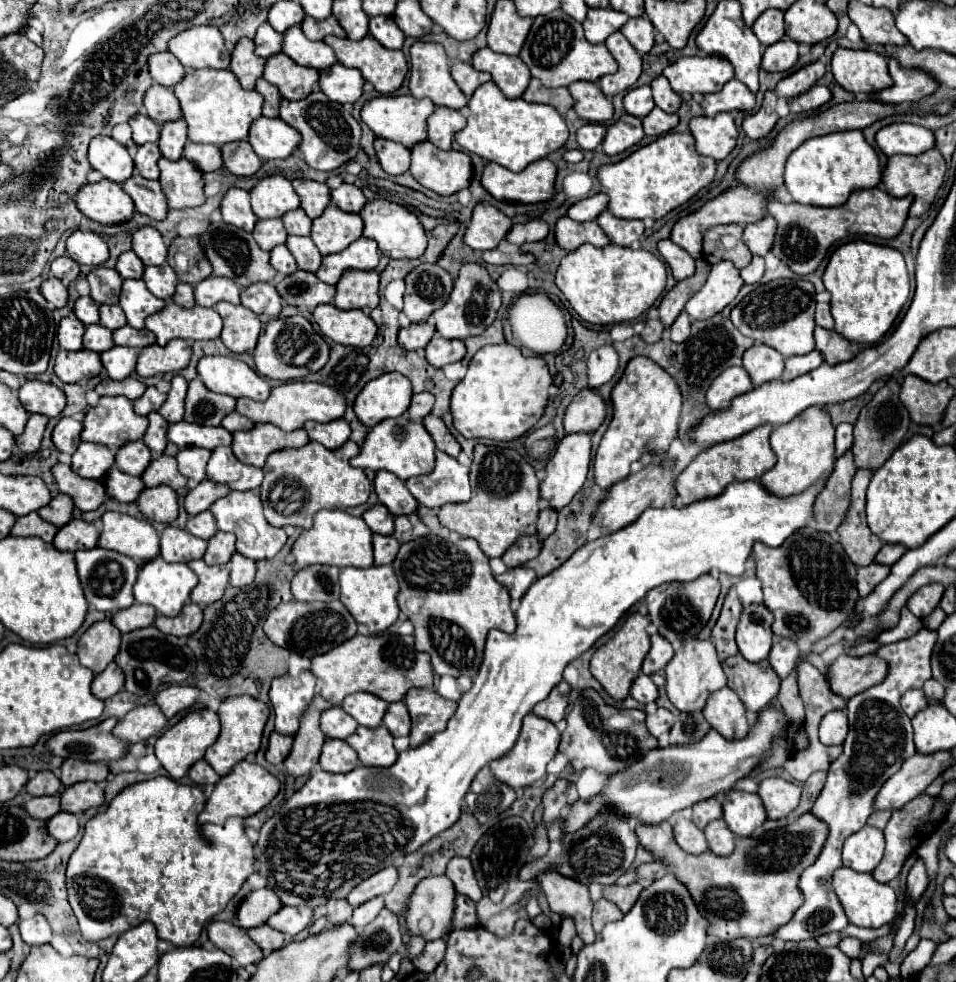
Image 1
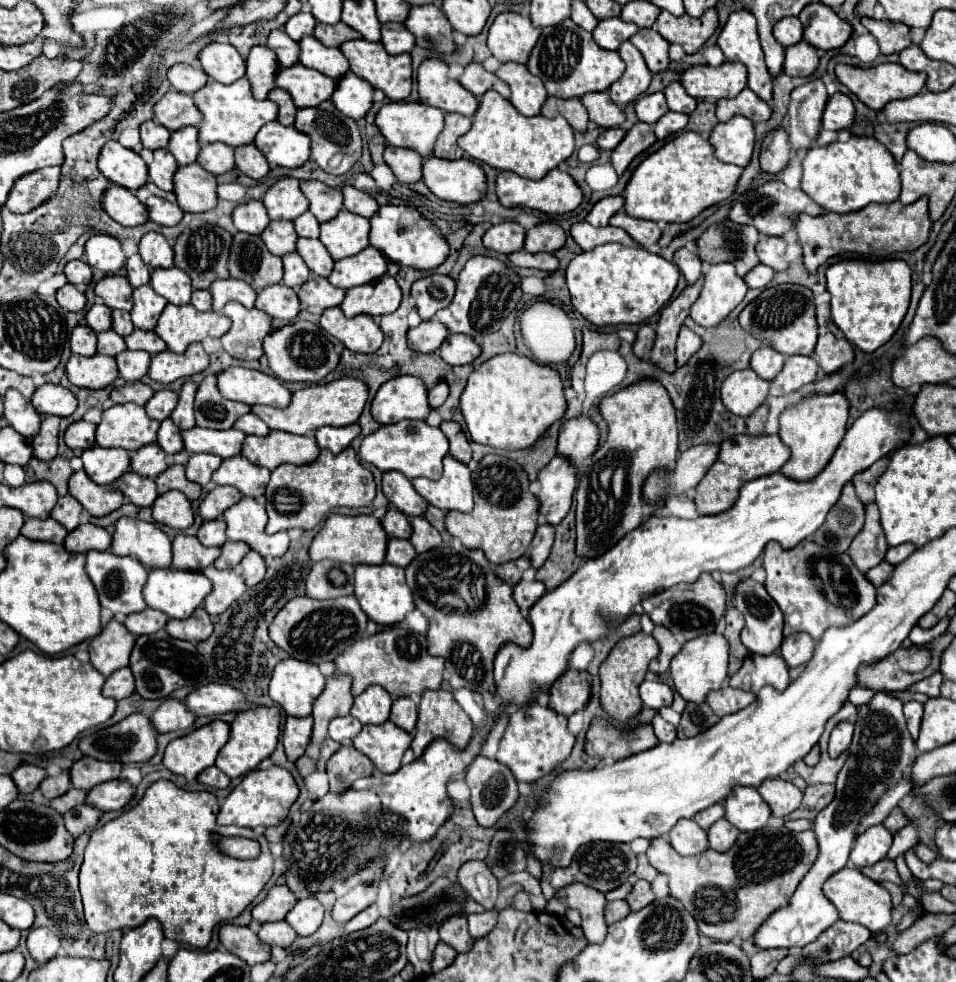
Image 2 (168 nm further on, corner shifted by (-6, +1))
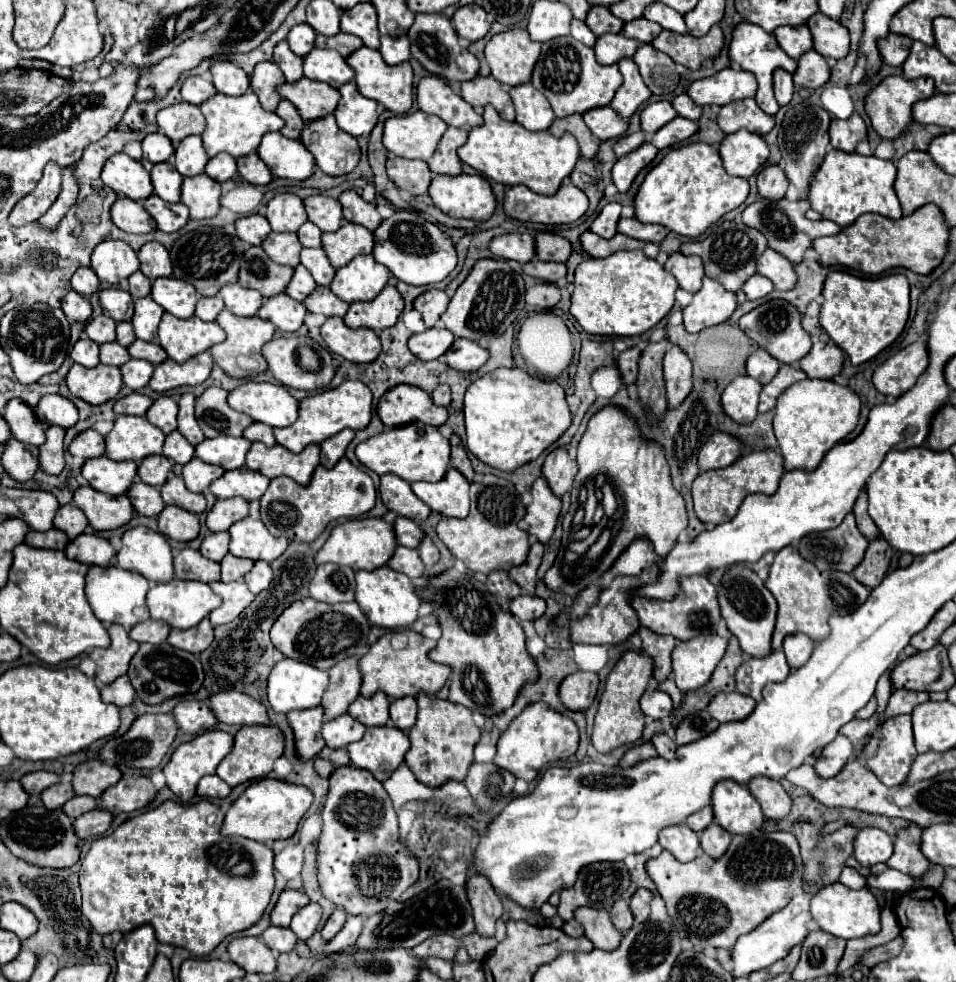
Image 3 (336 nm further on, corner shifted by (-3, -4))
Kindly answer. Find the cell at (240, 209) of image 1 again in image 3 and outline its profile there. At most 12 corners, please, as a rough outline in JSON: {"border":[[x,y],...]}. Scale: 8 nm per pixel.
{"border":[[262,214],[236,222],[236,234],[250,246],[260,246],[270,234]]}

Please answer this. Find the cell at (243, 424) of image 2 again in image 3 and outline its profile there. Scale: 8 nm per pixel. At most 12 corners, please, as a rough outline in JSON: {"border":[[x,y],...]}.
{"border":[[254,422],[244,430],[250,442],[276,446],[272,426]]}

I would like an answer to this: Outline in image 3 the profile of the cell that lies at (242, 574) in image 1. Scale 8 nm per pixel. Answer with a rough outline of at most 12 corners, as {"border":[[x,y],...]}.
{"border":[[262,560],[244,576],[250,592],[260,594],[272,582],[272,568]]}

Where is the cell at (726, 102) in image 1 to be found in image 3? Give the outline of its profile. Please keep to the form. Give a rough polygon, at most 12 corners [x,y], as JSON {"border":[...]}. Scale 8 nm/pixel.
{"border":[[754,98],[722,106],[718,126],[724,134],[746,128],[766,136],[774,116]]}

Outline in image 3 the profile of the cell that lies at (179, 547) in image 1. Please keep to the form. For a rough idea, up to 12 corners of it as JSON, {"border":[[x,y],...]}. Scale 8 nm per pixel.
{"border":[[184,548],[174,558],[180,580],[218,582],[220,564]]}

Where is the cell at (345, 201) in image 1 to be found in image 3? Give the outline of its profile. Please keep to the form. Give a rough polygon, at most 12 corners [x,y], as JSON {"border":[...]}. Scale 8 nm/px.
{"border":[[354,190],[342,192],[340,204],[348,222],[370,232],[380,226],[376,206]]}

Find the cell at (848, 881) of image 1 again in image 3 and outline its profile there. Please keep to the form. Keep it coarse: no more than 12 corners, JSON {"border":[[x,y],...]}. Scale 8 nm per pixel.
{"border":[[838,882],[812,898],[820,930],[850,940],[880,932],[868,888]]}

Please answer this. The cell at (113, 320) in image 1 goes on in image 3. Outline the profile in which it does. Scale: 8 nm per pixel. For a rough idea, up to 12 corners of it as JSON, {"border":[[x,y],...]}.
{"border":[[130,322],[116,324],[116,342],[128,348],[134,340]]}

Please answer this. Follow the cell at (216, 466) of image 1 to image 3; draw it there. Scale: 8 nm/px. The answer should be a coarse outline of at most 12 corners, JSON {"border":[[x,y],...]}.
{"border":[[246,466],[212,482],[218,500],[258,500],[270,478]]}

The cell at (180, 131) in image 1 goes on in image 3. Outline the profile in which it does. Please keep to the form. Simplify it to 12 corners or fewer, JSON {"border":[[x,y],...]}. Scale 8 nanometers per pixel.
{"border":[[200,136],[184,138],[176,148],[182,176],[204,172],[208,154]]}

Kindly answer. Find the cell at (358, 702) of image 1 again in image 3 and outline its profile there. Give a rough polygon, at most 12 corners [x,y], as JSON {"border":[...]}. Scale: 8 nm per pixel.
{"border":[[358,696],[348,714],[364,726],[386,726],[390,722],[388,696]]}

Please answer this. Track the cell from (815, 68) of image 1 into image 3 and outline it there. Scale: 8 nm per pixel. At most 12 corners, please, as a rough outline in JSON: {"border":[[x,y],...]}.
{"border":[[788,108],[778,132],[782,170],[800,198],[828,154],[832,118]]}

